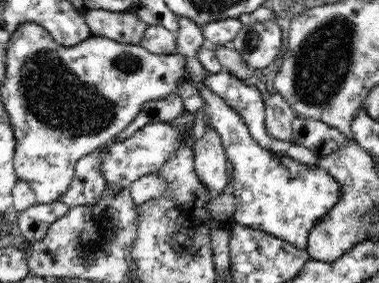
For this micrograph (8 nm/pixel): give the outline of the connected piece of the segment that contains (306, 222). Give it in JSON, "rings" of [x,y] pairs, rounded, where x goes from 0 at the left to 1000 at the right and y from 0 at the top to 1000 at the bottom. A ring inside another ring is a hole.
{"rings":[[[470,64],[470,74],[467,187],[480,187],[491,205],[493,251],[504,258],[512,304],[538,343],[538,399],[554,413],[559,449],[580,470],[599,569],[612,576],[612,661],[623,735],[609,788],[686,813],[802,880],[828,788],[871,753],[900,703],[900,661],[892,657],[889,633],[834,583],[776,572],[768,558],[723,544],[686,516],[628,399],[538,300],[544,247],[520,205],[522,173],[544,148],[536,106],[517,92],[517,81],[501,78],[501,67]]]}

